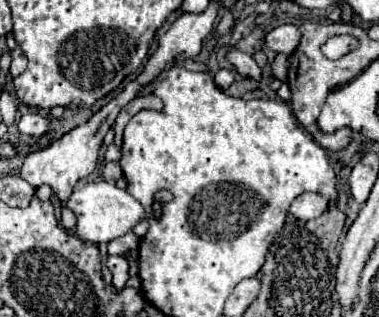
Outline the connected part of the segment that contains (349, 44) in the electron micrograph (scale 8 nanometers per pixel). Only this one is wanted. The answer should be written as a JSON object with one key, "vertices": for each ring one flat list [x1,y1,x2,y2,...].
{"vertices":[[333,36,321,46,321,52,329,60,337,60,337,58,345,56,347,52,351,52,355,48,357,48,357,38,353,38,353,36]]}

